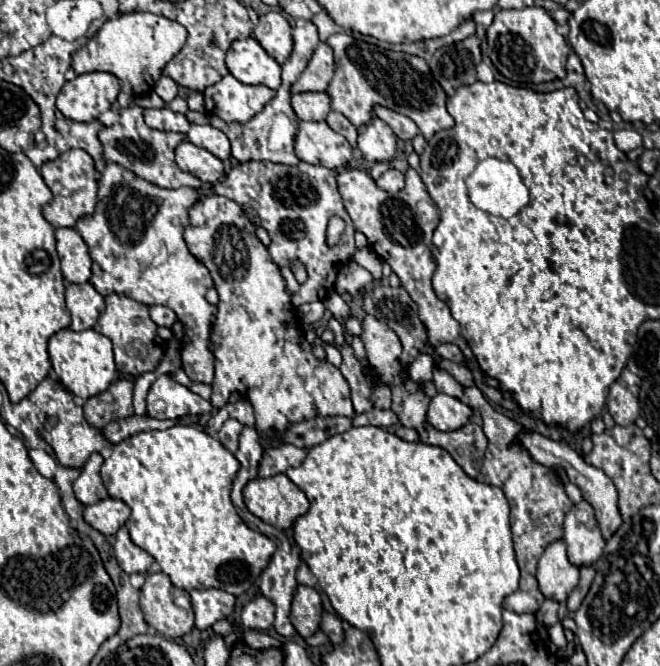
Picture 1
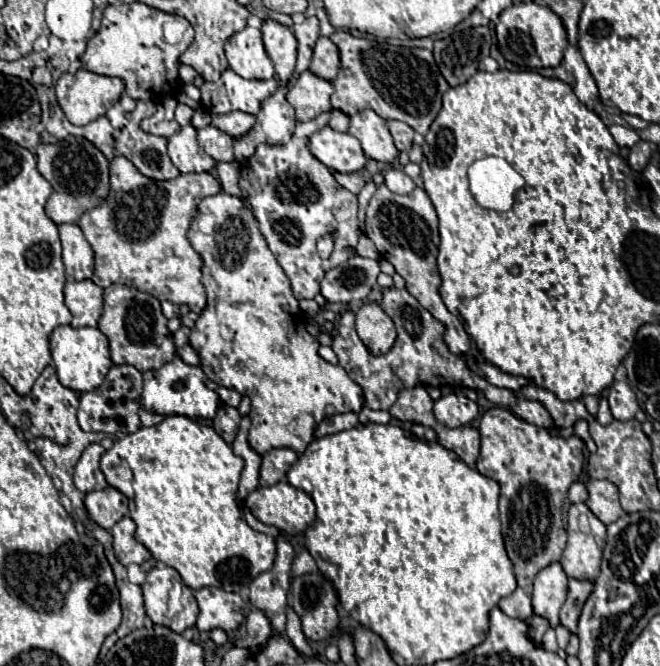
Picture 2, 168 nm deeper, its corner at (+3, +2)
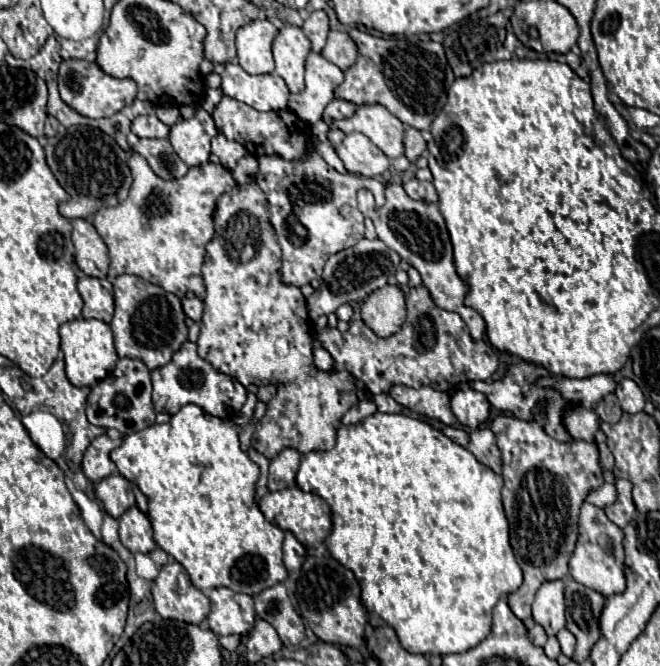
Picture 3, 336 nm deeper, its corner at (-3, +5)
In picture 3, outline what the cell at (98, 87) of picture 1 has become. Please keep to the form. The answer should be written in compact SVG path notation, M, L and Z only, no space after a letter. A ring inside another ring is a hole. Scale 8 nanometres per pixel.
M64 60L58 70L58 90L62 100L74 108L78 114L88 116L88 118L106 118L116 112L120 112L124 106L130 106L136 98L136 84L134 80L120 80L114 76L108 76L98 68L96 62L88 60Z

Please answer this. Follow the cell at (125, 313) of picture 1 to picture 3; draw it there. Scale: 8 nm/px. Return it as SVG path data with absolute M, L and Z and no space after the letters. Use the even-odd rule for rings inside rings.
M122 274L114 282L114 300L116 312L110 328L114 332L114 346L120 358L138 358L150 370L154 370L162 364L168 364L174 350L178 350L188 340L188 326L184 322L186 314L182 310L180 298L166 292L164 288L138 276Z

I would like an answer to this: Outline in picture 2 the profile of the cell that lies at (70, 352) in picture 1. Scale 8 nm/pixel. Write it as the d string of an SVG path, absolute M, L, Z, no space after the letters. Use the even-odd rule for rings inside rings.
M70 325L56 327L50 335L50 351L52 351L52 361L60 383L78 393L94 391L96 387L100 387L100 383L104 381L104 375L112 367L108 339L100 329L94 329L94 327L82 327L82 329L74 329Z

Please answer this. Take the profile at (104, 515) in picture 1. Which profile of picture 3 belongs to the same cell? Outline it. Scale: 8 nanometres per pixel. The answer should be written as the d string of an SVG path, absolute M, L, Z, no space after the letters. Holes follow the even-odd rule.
M110 474L96 484L96 496L104 502L110 516L120 518L130 506L134 506L132 484L122 474Z

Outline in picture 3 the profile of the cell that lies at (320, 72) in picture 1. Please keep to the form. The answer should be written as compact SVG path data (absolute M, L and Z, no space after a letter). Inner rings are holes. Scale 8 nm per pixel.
M332 30L328 34L328 42L326 42L324 50L322 50L322 56L326 60L330 60L332 64L340 66L342 70L346 70L346 68L350 68L356 62L358 48L356 48L354 40L346 32Z

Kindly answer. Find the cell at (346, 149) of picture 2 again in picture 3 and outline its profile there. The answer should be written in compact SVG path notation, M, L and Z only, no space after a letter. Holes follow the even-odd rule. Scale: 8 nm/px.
M358 132L346 136L338 146L336 154L344 162L346 170L352 174L374 178L390 168L388 156L378 146L374 146L364 134Z

